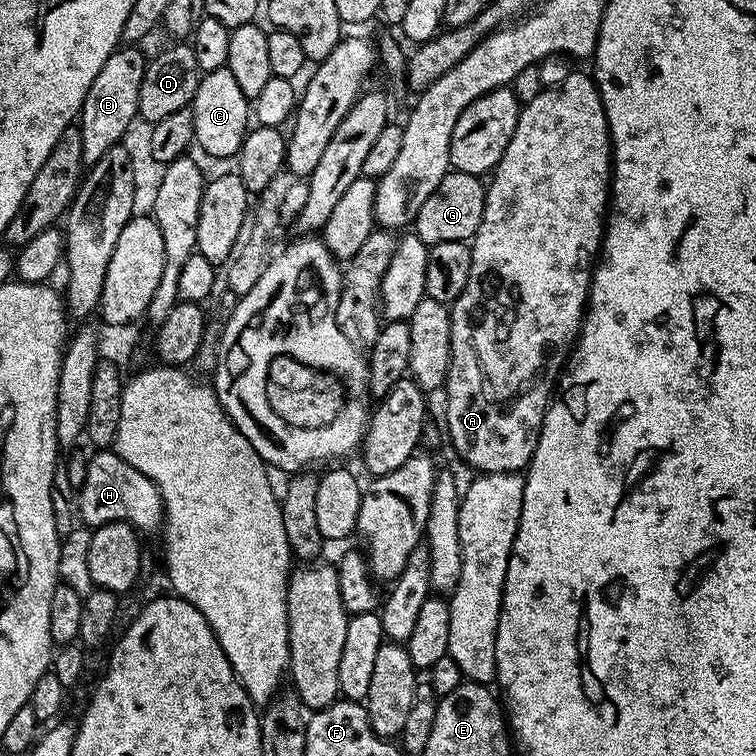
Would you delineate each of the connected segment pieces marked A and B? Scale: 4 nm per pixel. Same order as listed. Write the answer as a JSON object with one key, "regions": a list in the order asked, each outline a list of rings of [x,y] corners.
{"regions":[[[[574,70],[566,82],[545,88],[528,104],[523,105],[518,118],[518,126],[514,130],[514,138],[510,138],[510,146],[506,146],[506,154],[496,163],[490,176],[490,183],[484,193],[484,213],[475,236],[470,241],[472,257],[470,258],[470,282],[466,282],[466,290],[458,294],[452,305],[452,325],[450,326],[450,366],[448,377],[442,389],[442,396],[448,401],[444,404],[444,420],[446,436],[452,439],[452,448],[477,473],[486,472],[520,472],[527,469],[532,460],[534,450],[538,446],[540,428],[544,424],[545,411],[554,395],[554,385],[570,356],[570,349],[580,335],[580,325],[586,315],[588,294],[592,283],[594,265],[602,248],[606,231],[606,213],[610,207],[610,177],[614,172],[612,145],[608,130],[608,119],[602,106],[600,89],[596,81],[580,70]]],[[[120,46],[106,58],[102,70],[98,70],[98,78],[90,82],[90,90],[86,90],[86,98],[80,107],[78,127],[82,134],[82,158],[85,165],[90,166],[106,154],[114,145],[121,143],[128,132],[128,127],[138,116],[138,90],[142,90],[142,74],[146,56],[136,46]]]]}

